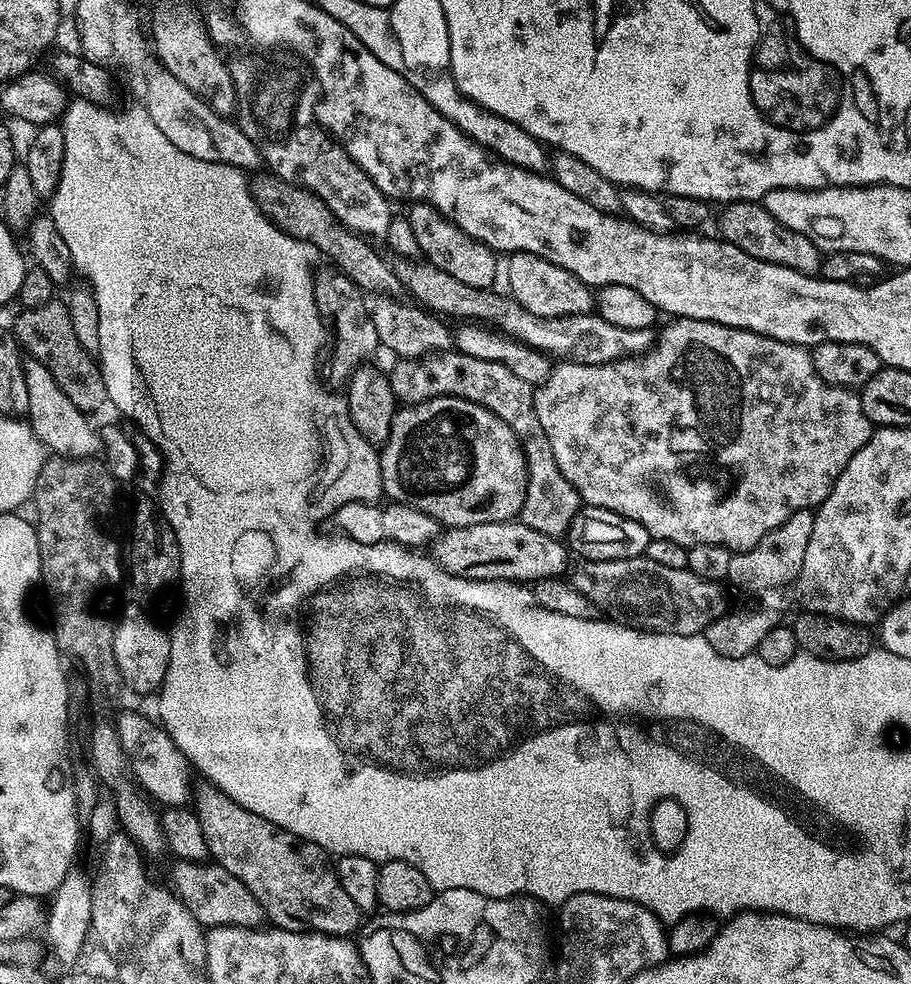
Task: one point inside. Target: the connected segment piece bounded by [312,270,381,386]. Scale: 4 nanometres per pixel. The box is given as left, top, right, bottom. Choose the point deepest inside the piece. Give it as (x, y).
(340, 303)

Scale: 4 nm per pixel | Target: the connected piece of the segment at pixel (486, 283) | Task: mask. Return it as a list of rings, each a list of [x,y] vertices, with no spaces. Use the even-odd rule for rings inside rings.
[[[415,201],[409,205],[410,210],[406,217],[417,239],[420,254],[427,263],[440,270],[445,270],[451,277],[464,282],[475,289],[491,289],[495,284],[496,276],[500,274],[497,253],[492,248],[472,236],[453,223],[447,216],[441,214],[433,204],[424,201]]]

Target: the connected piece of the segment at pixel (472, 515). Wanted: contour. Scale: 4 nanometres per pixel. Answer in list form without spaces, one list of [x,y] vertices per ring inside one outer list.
[[[440,396],[401,407],[393,418],[382,456],[400,471],[392,476],[396,485],[391,499],[430,514],[430,518],[442,526],[478,526],[482,522],[502,522],[520,515],[528,490],[528,468],[520,439],[502,418],[481,404],[456,396]]]

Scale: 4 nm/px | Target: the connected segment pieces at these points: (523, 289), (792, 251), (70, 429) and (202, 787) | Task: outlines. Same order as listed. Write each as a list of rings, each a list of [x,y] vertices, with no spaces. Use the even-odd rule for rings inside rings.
[[[516,252],[509,255],[507,266],[504,266],[504,278],[508,280],[509,295],[514,300],[524,306],[532,314],[538,314],[539,317],[566,317],[587,315],[593,311],[592,295],[593,289],[581,279],[574,277],[568,270],[554,266],[553,263],[547,262],[544,258],[530,254],[529,252]]]
[[[737,200],[729,203],[728,208],[720,216],[719,235],[738,246],[746,254],[758,258],[762,262],[770,262],[778,266],[793,268],[795,272],[805,274],[819,273],[822,263],[822,253],[816,244],[802,234],[790,230],[771,216],[763,203],[750,200]]]
[[[31,358],[24,364],[24,396],[28,399],[27,423],[32,425],[32,432],[40,439],[49,453],[60,458],[88,458],[101,449],[101,440],[97,429],[88,425],[89,417],[81,412],[58,386],[58,382],[42,366],[42,362]]]
[[[200,782],[194,788],[194,811],[198,826],[202,830],[202,838],[208,847],[209,857],[221,864],[250,894],[260,903],[265,917],[275,927],[285,928],[291,932],[324,932],[327,936],[351,937],[361,927],[362,913],[350,899],[350,894],[342,890],[342,882],[338,882],[336,870],[329,853],[314,842],[298,838],[289,832],[281,832],[274,822],[266,822],[258,814],[238,806],[222,789],[214,784]]]

